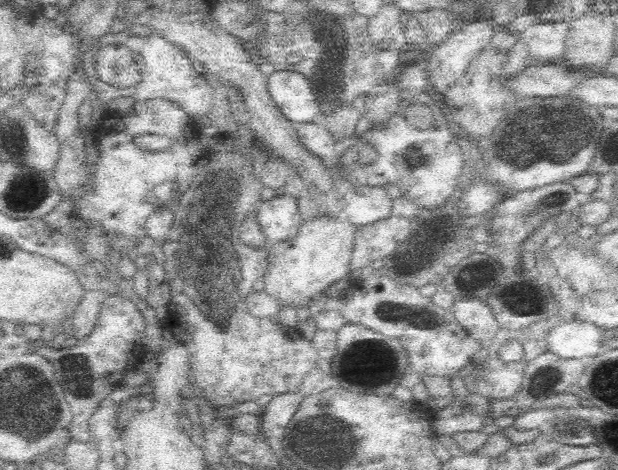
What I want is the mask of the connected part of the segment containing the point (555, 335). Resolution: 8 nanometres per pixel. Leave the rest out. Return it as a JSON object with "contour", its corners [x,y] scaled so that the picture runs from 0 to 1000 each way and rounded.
{"contour":[[[922,683],[890,700],[887,709],[887,743],[913,764],[968,755],[974,751],[974,738],[974,700],[968,700],[961,687]]]}

